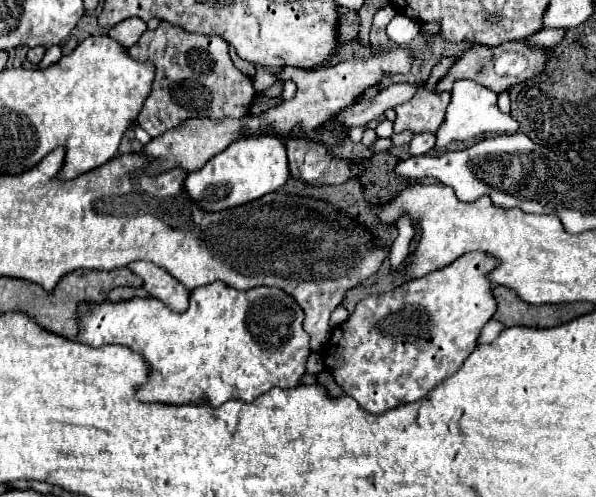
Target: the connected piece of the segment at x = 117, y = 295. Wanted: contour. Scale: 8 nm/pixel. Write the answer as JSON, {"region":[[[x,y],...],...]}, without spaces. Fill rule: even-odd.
{"region":[[[115,288],[109,292],[107,300],[111,302],[121,302],[121,300],[131,300],[131,298],[143,298],[145,290],[143,288]]]}

